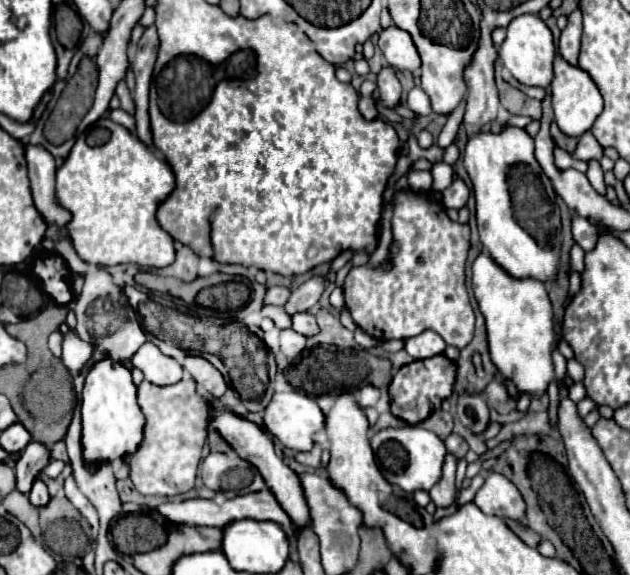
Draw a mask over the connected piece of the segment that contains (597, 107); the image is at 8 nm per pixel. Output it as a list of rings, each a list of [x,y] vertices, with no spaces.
[[[561,56],[555,58],[553,64],[553,80],[551,80],[551,92],[553,92],[553,112],[555,112],[555,122],[559,126],[559,130],[569,136],[569,138],[579,138],[581,134],[585,134],[595,118],[601,114],[603,110],[603,98],[599,88],[595,86],[595,82],[589,78],[587,72],[583,72],[577,66],[567,64]]]

